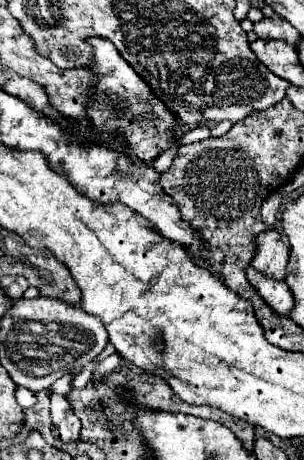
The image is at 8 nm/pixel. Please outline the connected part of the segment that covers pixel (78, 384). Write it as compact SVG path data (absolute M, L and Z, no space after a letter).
M92 361L87 364L87 369L83 369L73 380L71 387L81 389L86 387L86 384L91 379L94 371L97 369L98 363Z

